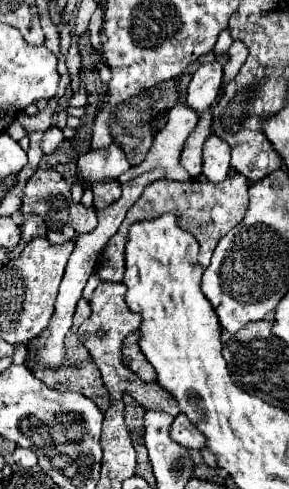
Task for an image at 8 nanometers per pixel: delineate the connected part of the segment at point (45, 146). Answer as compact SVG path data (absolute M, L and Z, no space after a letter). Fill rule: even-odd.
M52 127L52 129L50 129L50 131L46 131L46 133L44 133L44 137L42 137L42 143L40 143L42 153L44 153L44 155L54 153L62 141L64 141L62 131L60 131L58 127Z

